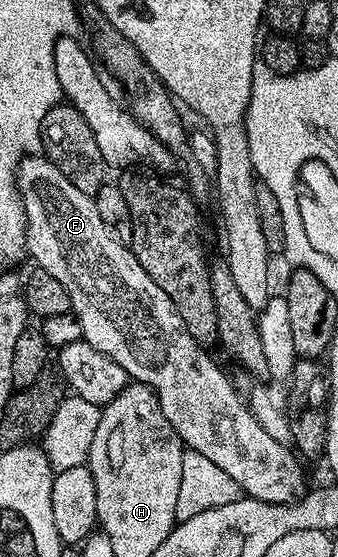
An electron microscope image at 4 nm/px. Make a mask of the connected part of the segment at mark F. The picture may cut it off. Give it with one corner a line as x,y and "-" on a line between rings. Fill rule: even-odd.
41,155
21,158
21,166
17,168
17,189
21,193
21,202
25,208
25,218
27,219
25,234
27,235
28,256
37,260
35,262
36,268
43,270
47,275
55,275
55,279
59,279
59,283
63,283
63,287
67,287
67,295
71,295
71,303
73,304
71,311
79,319
83,340
91,343
91,347
103,351
103,355
111,355
111,359
115,359
115,363
119,363
119,367
123,367
123,371
127,371
136,384
151,387
163,407
163,415
167,415
167,423
171,423
171,427
175,427
175,431
181,436
182,442
195,452
207,456
220,470
227,471
228,475
231,475
235,483
238,484
240,492
244,496
254,497
260,501
275,503
276,505
286,505
292,501
301,500
307,492
307,484
305,485
305,473
301,470
300,463
302,464
302,462
295,456
294,450
284,441
271,439
271,435
267,435
267,431
263,431
263,427
259,427
259,419
255,419
246,398
242,394
241,397
237,394
237,389
229,382
228,375
205,354
208,352
198,345
195,338
189,334
183,319
175,311
171,299
167,299
163,287
159,287
159,283
155,283
155,279
151,279
151,275
147,275
147,271
143,271
143,267
137,256
133,254
132,248
124,240
118,239
113,230
103,223
103,219
97,210
96,200
87,196
83,191
79,191
79,187
74,187
71,184
71,179
67,179
67,175
60,173

